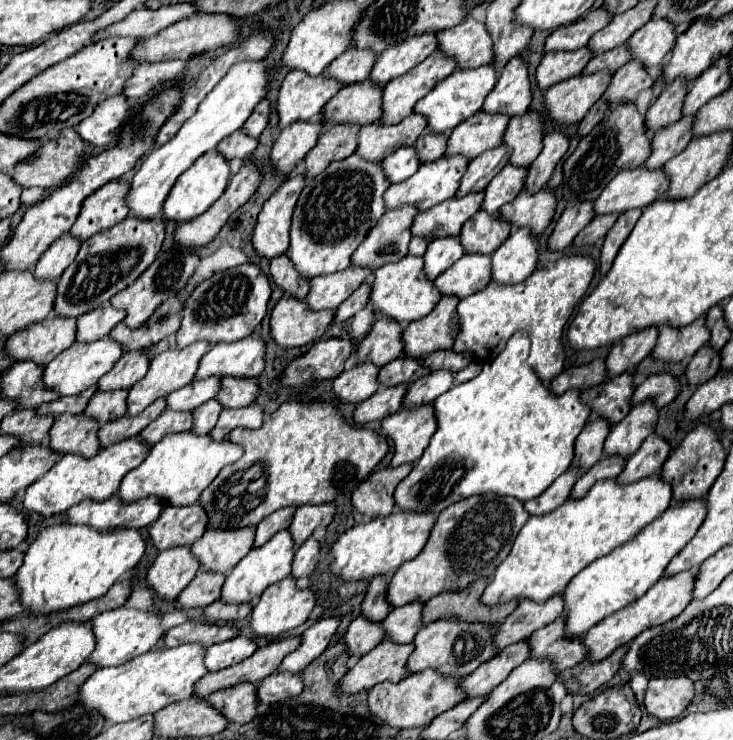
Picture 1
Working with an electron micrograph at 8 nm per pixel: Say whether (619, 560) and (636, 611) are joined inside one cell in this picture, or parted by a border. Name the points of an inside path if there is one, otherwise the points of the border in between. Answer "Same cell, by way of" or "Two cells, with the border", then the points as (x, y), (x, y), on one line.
Two cells, with the border (599, 623), (603, 618), (610, 616), (613, 612), (618, 612), (621, 608), (625, 608), (625, 606), (634, 602), (637, 598), (643, 596), (664, 575)

